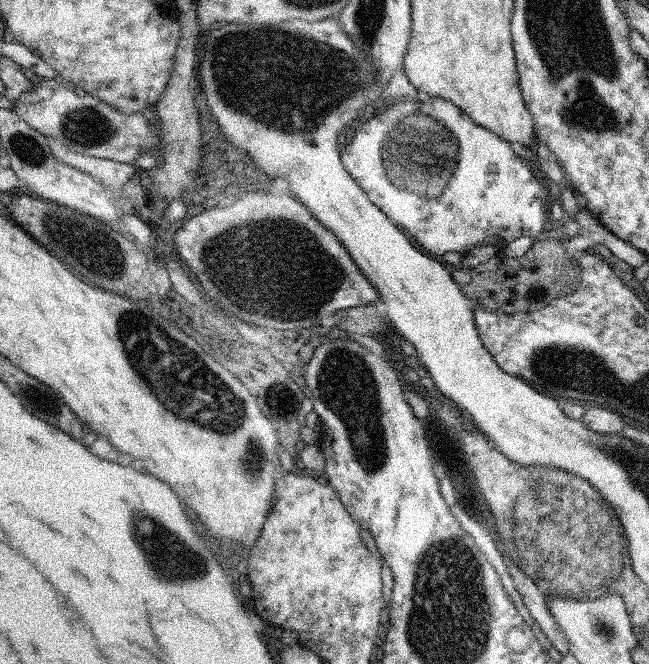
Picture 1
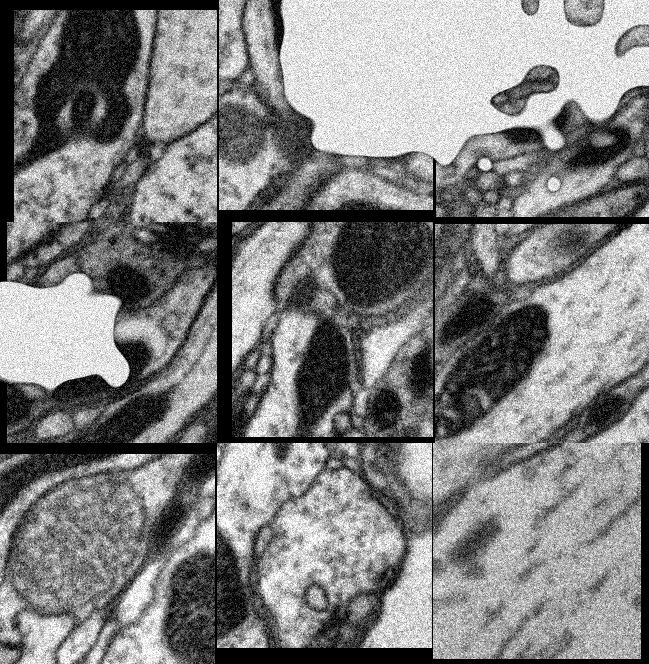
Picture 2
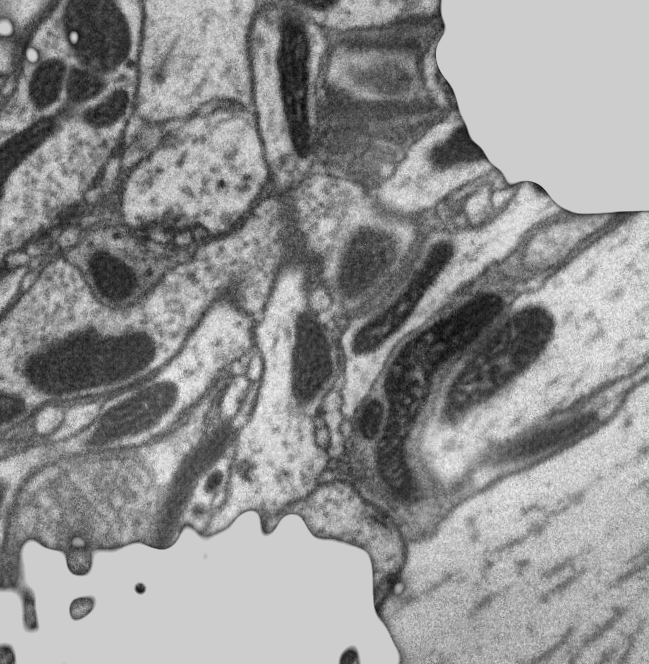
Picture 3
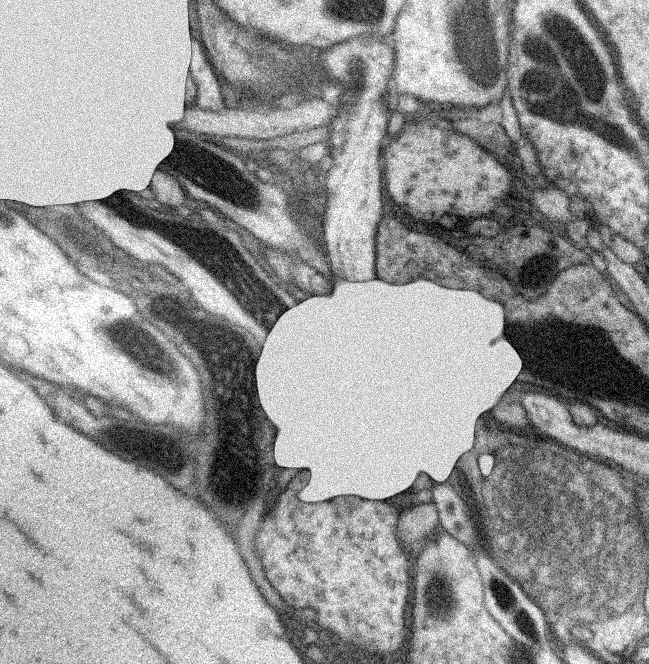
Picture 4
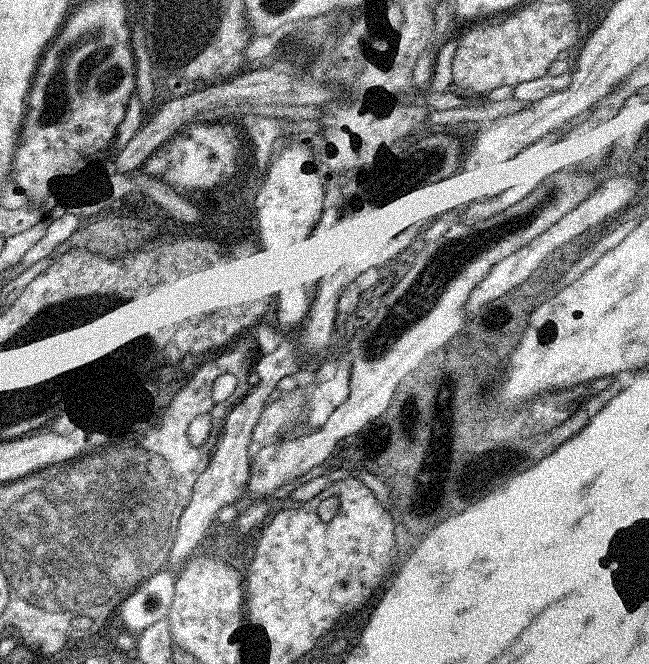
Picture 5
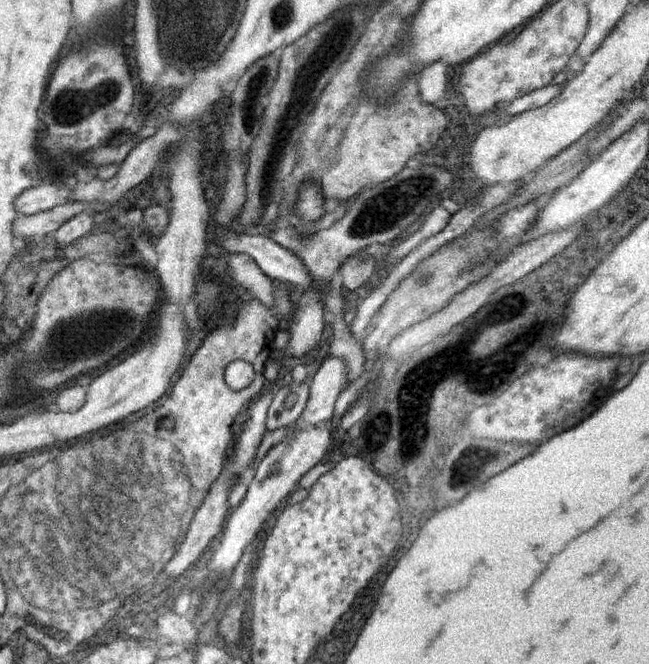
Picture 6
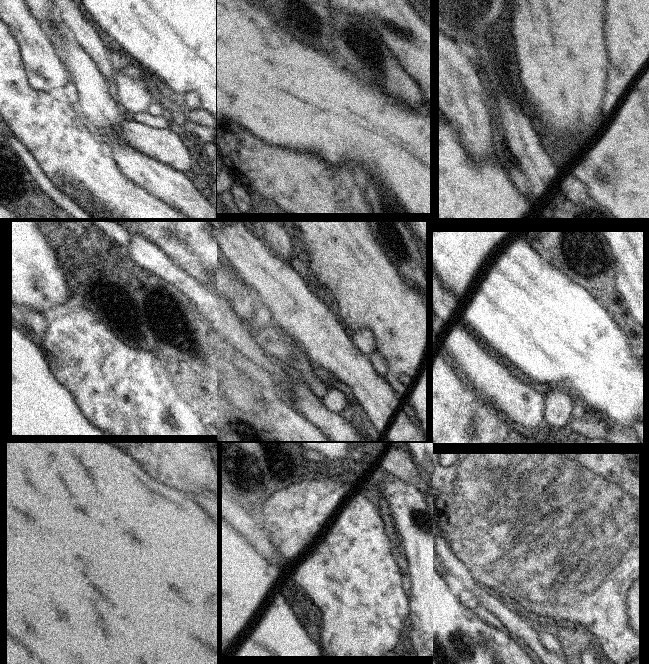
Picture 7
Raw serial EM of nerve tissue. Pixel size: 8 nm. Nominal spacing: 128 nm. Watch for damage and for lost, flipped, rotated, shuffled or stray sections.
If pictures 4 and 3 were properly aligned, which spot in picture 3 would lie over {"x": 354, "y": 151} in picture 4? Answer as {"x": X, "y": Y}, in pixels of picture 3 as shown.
{"x": 293, "y": 147}

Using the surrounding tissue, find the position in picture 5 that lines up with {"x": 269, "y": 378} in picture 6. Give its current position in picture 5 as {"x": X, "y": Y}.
{"x": 264, "y": 387}

